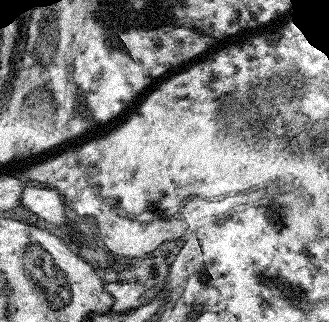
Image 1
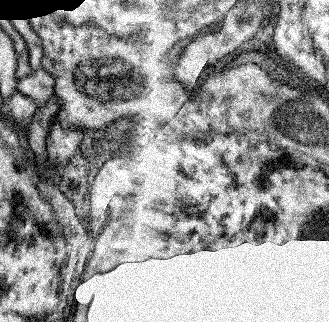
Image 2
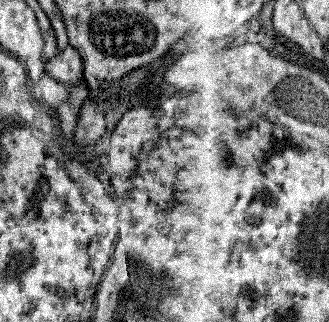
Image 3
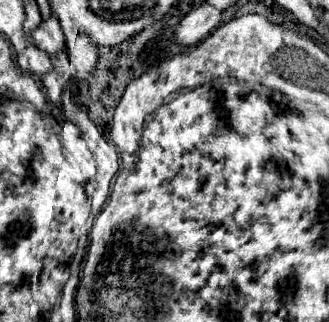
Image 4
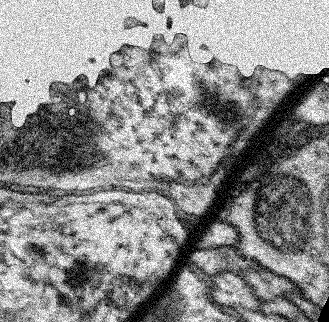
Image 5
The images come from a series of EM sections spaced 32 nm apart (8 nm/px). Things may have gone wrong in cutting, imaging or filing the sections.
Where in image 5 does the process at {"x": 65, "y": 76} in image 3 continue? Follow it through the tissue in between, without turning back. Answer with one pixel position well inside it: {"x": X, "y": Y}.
{"x": 265, "y": 283}

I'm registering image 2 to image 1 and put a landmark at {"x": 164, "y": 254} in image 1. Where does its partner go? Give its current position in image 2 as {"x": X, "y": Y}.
{"x": 82, "y": 203}

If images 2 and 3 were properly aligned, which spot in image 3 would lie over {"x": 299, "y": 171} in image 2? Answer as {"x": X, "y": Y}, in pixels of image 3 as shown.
{"x": 305, "y": 155}

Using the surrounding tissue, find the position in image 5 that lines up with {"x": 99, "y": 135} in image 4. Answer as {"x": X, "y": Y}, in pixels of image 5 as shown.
{"x": 176, "y": 222}

